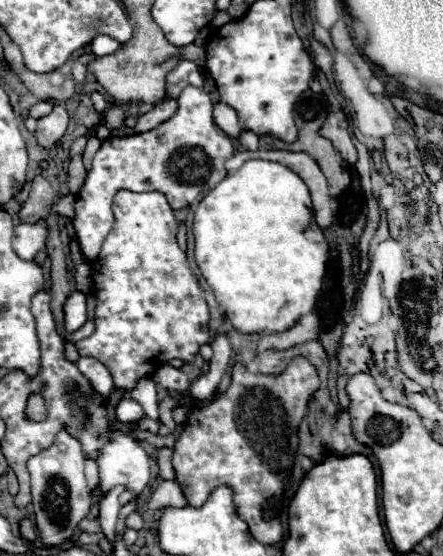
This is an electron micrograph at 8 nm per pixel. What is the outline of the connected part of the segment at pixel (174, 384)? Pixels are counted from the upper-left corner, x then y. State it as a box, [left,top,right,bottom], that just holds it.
[154,365,190,393]

